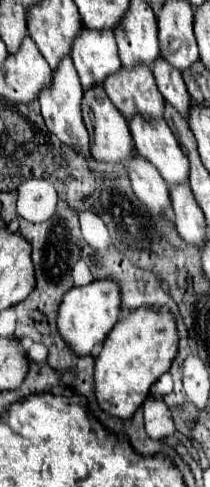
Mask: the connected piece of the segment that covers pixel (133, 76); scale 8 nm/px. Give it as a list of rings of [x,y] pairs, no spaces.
[[[120,67],[120,75],[112,75],[112,79],[104,83],[104,89],[126,119],[130,119],[134,113],[142,113],[146,117],[162,117],[164,113],[164,97],[156,87],[150,67],[134,67],[132,71],[128,71],[128,67]]]

